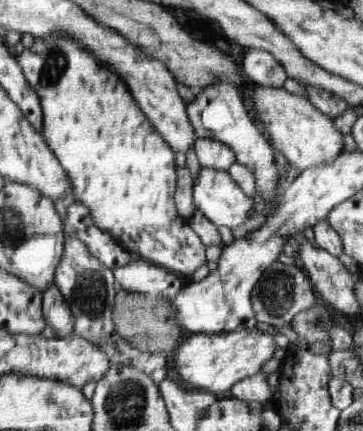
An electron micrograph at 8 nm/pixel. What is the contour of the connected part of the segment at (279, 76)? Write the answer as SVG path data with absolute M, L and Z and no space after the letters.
M248 48L243 54L243 73L251 83L271 88L283 88L286 79L285 68L269 52Z

